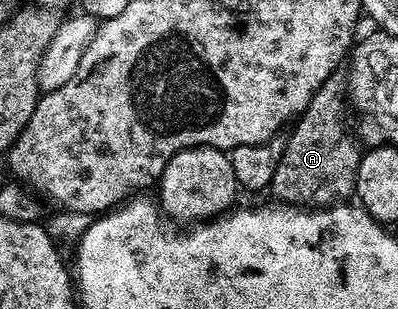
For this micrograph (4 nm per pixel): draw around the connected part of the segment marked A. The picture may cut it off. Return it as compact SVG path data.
M343 74L333 75L316 90L310 105L295 120L291 131L292 136L287 136L284 151L280 154L278 169L274 169L271 194L276 194L273 196L277 200L305 209L324 209L351 200L356 194L356 170L360 164L362 147L350 126L350 107L346 102L346 79Z

